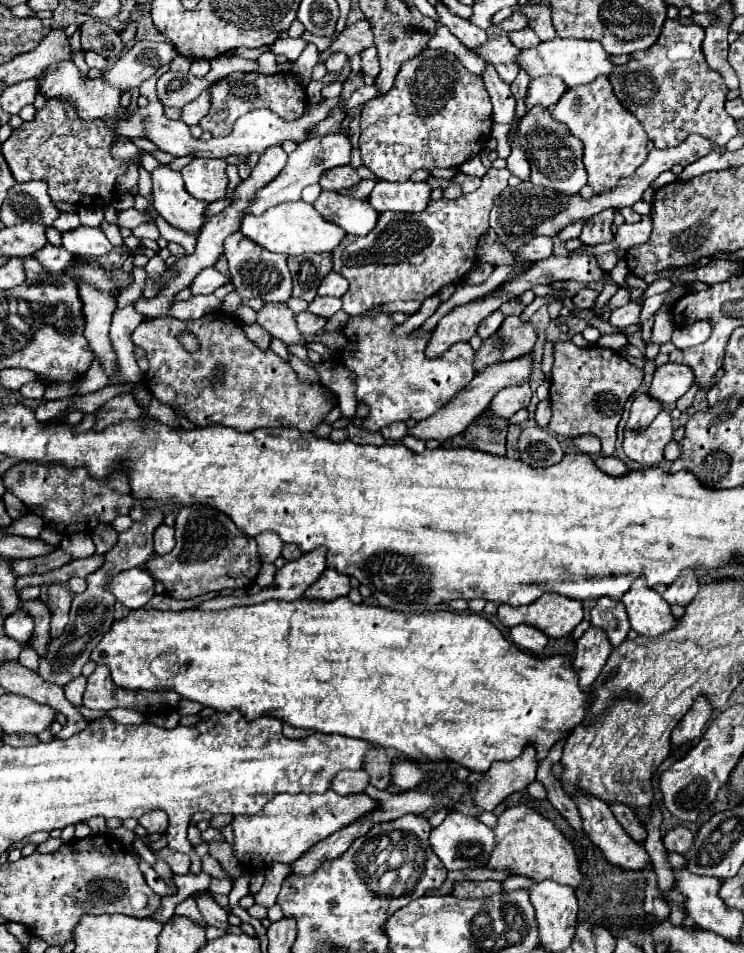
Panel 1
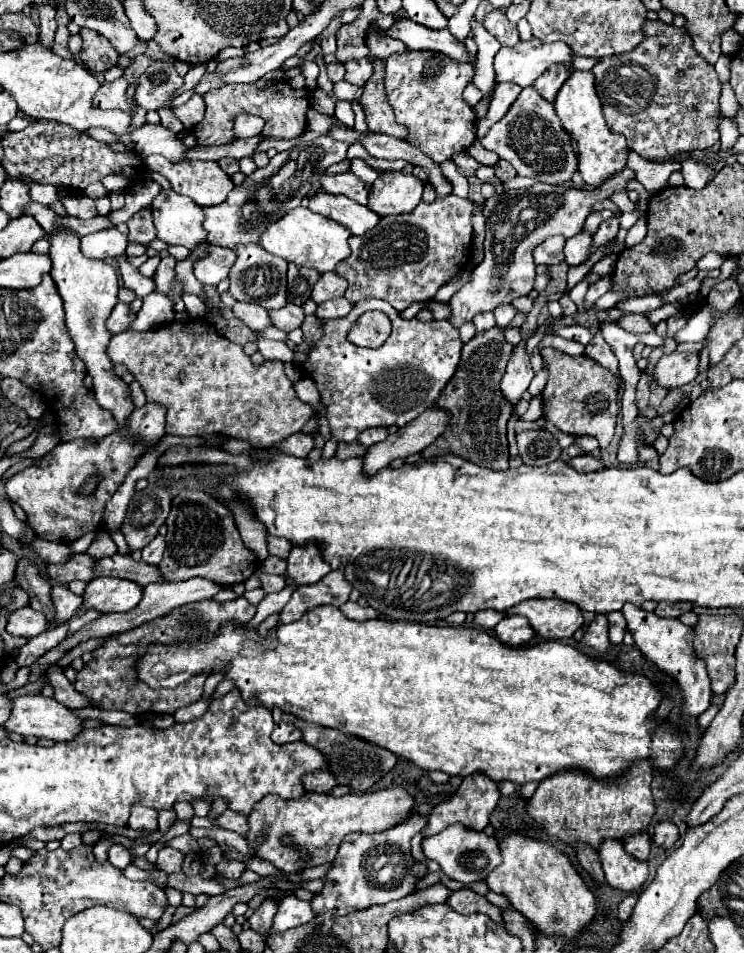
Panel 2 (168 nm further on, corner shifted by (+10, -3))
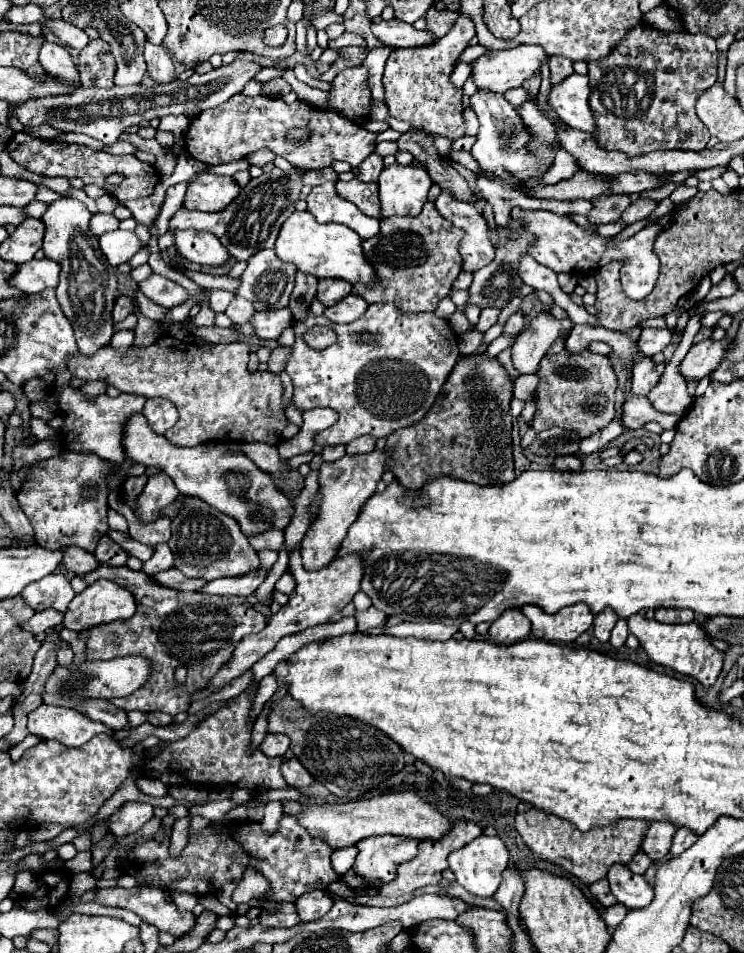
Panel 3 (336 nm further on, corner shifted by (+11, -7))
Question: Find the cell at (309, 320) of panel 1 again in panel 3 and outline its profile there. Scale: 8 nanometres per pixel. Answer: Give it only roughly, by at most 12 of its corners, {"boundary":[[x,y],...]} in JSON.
{"boundary":[[290,309],[256,311],[254,335],[276,339],[294,321]]}

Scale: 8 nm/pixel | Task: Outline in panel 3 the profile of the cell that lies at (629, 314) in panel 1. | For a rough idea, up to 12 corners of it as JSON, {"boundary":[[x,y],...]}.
{"boundary":[[642,329],[638,347],[652,357],[672,339],[668,329]]}

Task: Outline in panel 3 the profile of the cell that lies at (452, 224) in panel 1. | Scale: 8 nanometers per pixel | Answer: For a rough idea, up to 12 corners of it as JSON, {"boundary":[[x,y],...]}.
{"boundary":[[434,203],[362,243],[370,303],[434,311],[462,271],[464,231]]}

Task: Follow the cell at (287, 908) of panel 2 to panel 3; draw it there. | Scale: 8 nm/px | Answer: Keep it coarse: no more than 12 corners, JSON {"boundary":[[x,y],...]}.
{"boundary":[[310,891],[296,901],[302,921],[332,909],[330,891]]}

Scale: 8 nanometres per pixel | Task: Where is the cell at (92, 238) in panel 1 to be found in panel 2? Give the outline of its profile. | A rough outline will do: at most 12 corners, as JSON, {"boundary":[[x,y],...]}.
{"boundary":[[107,229],[81,237],[91,259],[125,253],[127,235]]}

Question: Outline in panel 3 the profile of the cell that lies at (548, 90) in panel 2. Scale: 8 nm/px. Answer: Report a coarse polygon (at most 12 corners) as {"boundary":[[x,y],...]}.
{"boundary":[[550,57],[550,81],[560,83],[574,73],[566,57]]}

